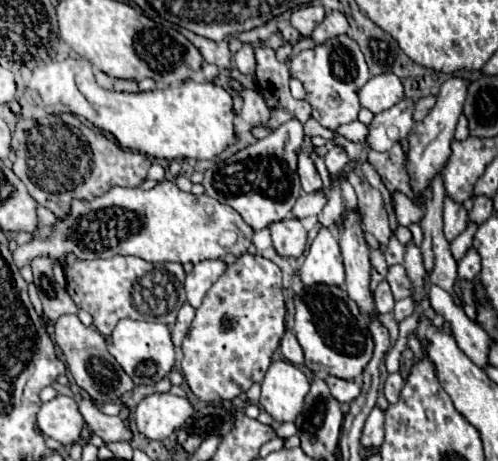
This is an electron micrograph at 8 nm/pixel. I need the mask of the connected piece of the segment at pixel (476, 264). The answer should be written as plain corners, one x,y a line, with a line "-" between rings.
469,249
467,255
457,265
459,265
459,279
463,281
473,281
481,271
481,259
475,249

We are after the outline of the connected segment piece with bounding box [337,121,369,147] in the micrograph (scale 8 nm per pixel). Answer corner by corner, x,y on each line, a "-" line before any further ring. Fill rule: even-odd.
359,121
341,125
341,127
337,129
337,133
343,135
345,139
353,141
353,143
361,143
363,147
365,147
365,139
367,139
367,135
369,135
369,133
367,133
367,127
365,127
363,123
359,123

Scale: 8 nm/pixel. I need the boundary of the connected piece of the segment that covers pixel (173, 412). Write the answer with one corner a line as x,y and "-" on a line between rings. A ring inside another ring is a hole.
155,393
147,395
133,411
135,425
139,433
149,439
163,441
179,429
185,419
189,419
193,407
187,399
175,397
171,393

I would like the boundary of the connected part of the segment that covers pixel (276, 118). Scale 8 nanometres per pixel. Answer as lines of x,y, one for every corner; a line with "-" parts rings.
267,45
255,47
255,59
257,59
257,69
255,69
257,91
263,95
263,99
265,99
265,103
267,103
271,115
269,115
269,121
267,121
267,123
261,123
261,125
257,125
257,127
251,129
253,137
255,137
255,139
263,139
265,135
269,135
271,131
275,131
279,125
287,123
289,119
297,119
297,121
301,121
301,123
307,123
309,117
311,117
311,107
309,107
309,103
307,103
305,99
299,101
299,99
295,99
295,97
291,95
291,91
289,91
289,71
287,71
289,67
287,67
287,63
277,61
275,49
271,49
271,47
267,47

